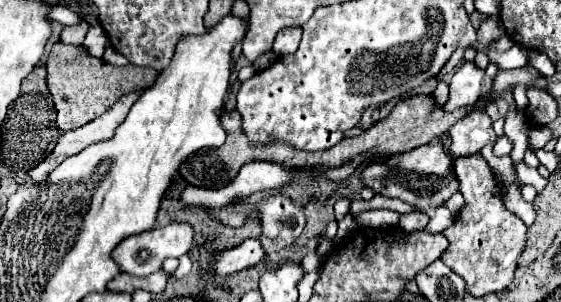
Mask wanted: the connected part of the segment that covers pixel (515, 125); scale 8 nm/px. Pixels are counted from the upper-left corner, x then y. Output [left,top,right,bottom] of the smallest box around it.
[505,110,529,164]

